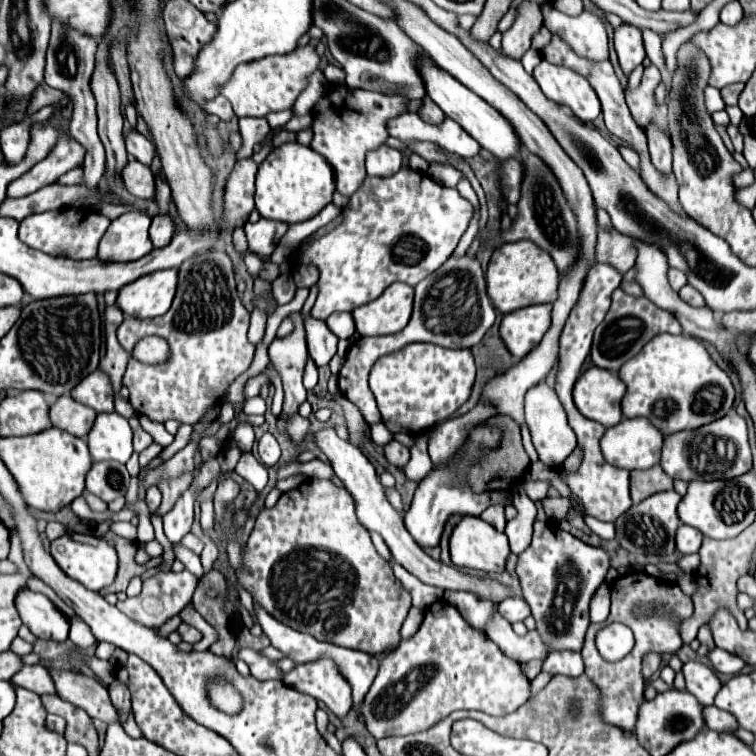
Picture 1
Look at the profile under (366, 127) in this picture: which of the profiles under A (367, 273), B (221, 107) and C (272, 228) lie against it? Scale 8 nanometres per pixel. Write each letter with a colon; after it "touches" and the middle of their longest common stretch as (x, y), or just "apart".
A: touches (358, 187)
B: apart
C: apart

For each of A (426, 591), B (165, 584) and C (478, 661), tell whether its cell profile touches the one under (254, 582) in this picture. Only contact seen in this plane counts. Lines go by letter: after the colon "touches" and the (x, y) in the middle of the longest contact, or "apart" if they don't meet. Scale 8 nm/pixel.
A: touches (402, 584)
B: apart
C: touches (392, 649)

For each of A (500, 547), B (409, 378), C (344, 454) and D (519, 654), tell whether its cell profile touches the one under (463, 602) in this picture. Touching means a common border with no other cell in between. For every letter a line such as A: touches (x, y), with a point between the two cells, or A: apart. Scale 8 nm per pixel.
A: apart
B: apart
C: touches (473, 593)
D: touches (487, 619)

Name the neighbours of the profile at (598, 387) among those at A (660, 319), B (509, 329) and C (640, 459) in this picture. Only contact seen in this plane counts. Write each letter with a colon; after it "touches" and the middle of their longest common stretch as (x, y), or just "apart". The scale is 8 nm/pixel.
A: touches (606, 368)
B: apart
C: touches (616, 423)

